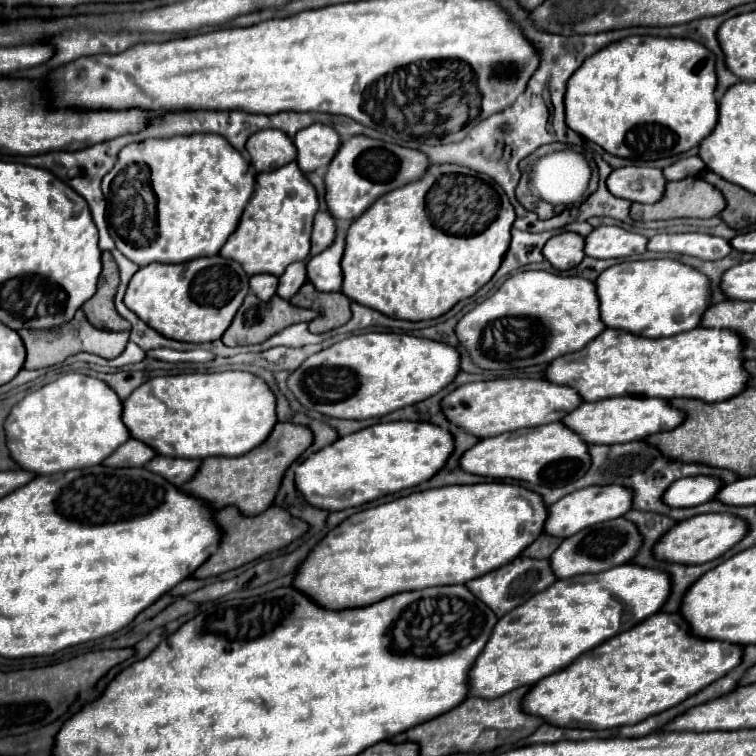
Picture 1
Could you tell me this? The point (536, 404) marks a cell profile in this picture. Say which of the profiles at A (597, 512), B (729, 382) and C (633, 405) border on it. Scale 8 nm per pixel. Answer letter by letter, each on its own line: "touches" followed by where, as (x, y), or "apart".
A: apart
B: touches (565, 385)
C: touches (571, 410)

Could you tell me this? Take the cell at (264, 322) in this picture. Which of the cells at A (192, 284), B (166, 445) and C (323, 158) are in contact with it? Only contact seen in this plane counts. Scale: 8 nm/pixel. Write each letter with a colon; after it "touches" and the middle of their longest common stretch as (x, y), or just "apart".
A: touches (235, 314)
B: apart
C: apart

